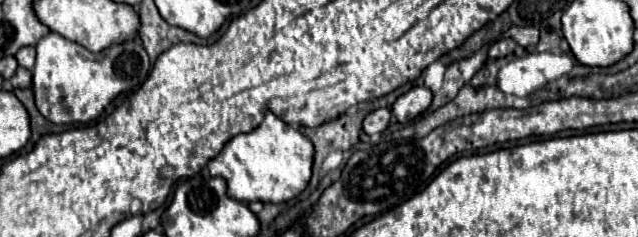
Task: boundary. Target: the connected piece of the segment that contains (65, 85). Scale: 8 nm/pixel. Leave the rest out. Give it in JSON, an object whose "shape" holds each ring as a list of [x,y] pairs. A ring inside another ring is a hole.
{"shape":[[[49,33],[41,43],[37,43],[37,63],[33,69],[37,107],[41,111],[45,109],[43,115],[51,123],[95,121],[117,95],[139,89],[149,75],[149,67],[149,55],[139,39],[113,45],[101,53],[91,53],[59,33]]]}

